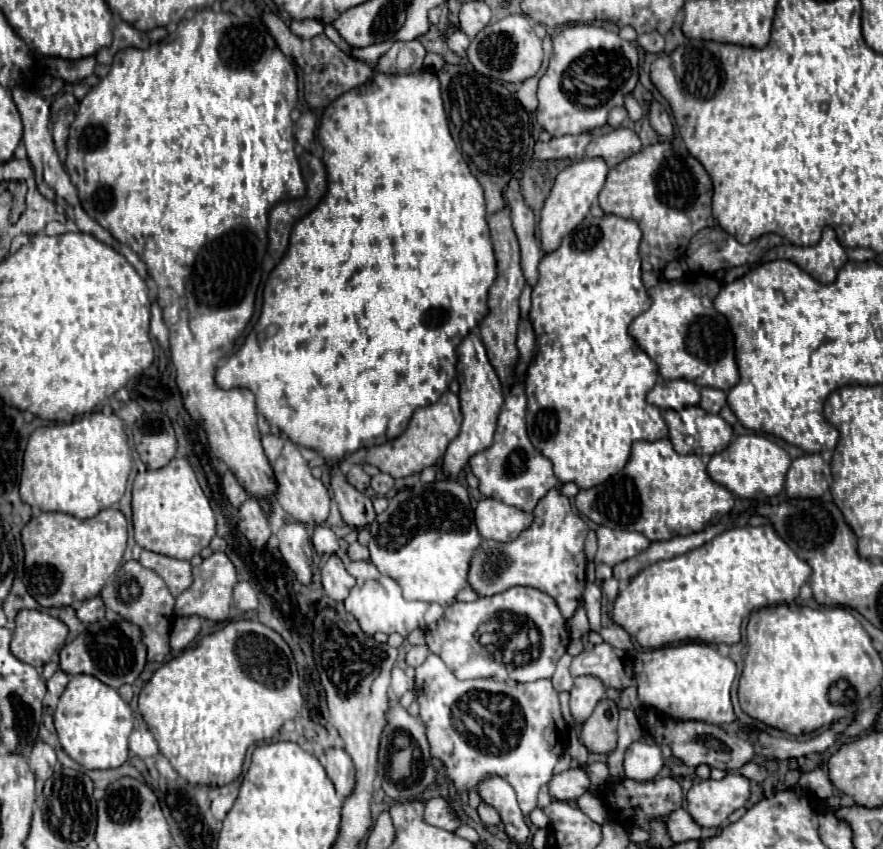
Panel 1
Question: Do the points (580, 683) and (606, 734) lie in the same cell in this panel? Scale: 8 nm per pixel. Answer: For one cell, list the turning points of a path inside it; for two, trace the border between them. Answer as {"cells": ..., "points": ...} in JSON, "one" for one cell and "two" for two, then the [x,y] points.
{"cells":"two","points":[[579,726],[590,717],[596,705],[607,696]]}

